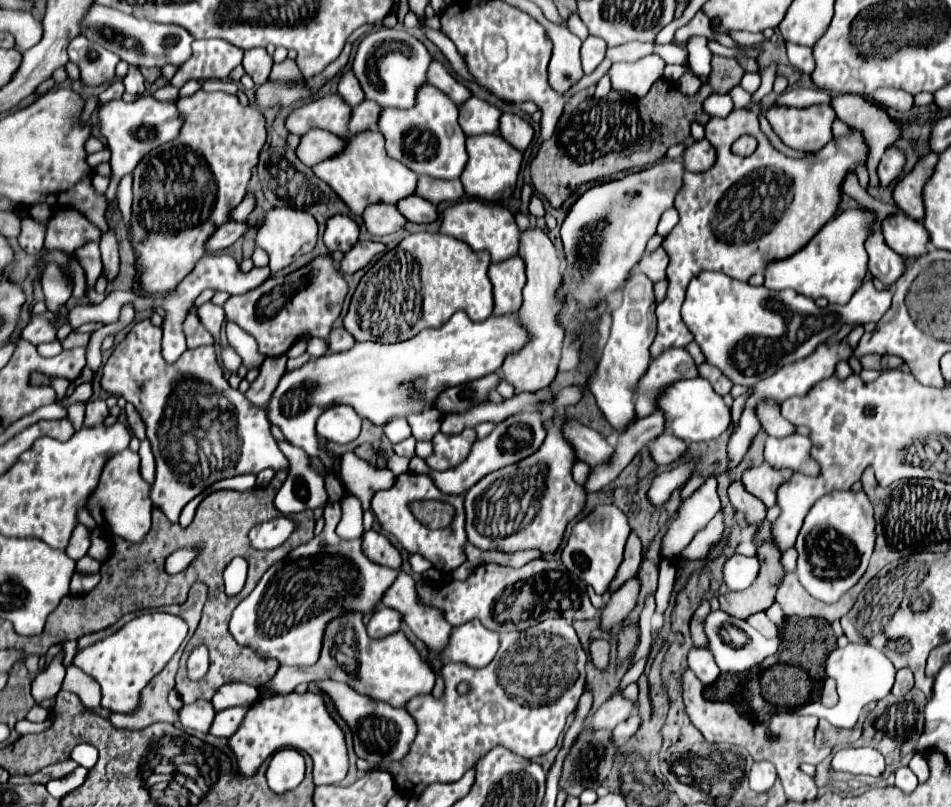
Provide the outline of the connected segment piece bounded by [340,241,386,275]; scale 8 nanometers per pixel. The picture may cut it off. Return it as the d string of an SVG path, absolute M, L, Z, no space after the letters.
M358 241L340 261L340 271L344 273L356 273L360 269L364 269L378 253L386 251L384 243L376 243L376 241Z

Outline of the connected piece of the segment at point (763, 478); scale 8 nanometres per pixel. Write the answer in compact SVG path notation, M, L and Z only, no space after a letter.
M766 461L758 467L748 467L742 473L742 483L748 493L758 497L764 505L772 507L776 503L776 489L782 481L792 475L790 469L772 469Z

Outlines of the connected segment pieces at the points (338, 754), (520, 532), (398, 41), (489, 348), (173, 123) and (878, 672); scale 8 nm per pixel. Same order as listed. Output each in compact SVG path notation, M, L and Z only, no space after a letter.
M312 691L258 699L248 709L238 731L228 737L228 745L236 755L238 771L246 773L246 777L256 773L262 761L268 755L276 753L278 749L306 751L314 759L314 785L340 783L348 773L348 753L344 733L328 713L322 695Z
M554 413L546 441L534 455L492 471L464 493L466 535L472 545L506 553L520 549L554 553L558 549L568 521L582 511L586 501L586 491L572 479L572 463L576 457L560 433L564 421L566 417Z
M380 27L370 31L358 45L352 59L352 71L360 81L364 97L376 101L380 107L400 107L408 109L416 101L416 91L426 83L426 69L432 57L426 47L402 29Z
M456 311L440 329L424 329L408 341L394 345L356 343L350 351L330 353L284 373L266 405L268 419L280 427L292 445L302 447L310 457L322 461L326 467L328 497L330 501L338 501L342 497L342 483L334 475L330 455L320 447L318 435L314 433L316 417L326 407L346 403L374 425L386 425L394 417L406 417L408 413L432 407L434 399L448 387L496 373L504 359L518 353L528 341L530 333L520 325L518 313L494 315L482 323L474 323L464 311Z
M142 95L136 101L124 101L124 99L112 99L112 101L100 101L98 103L98 129L106 141L106 147L110 149L112 157L112 173L114 177L110 179L110 187L106 191L106 199L112 201L116 197L116 189L120 179L134 171L136 165L140 163L140 159L156 149L162 143L172 141L178 133L180 133L180 125L182 125L182 117L174 105L174 101L170 103L160 103L156 99L152 99L150 95Z
M848 643L846 647L836 647L834 651L830 651L830 655L826 657L824 669L826 669L826 677L836 679L840 701L834 707L830 707L828 711L819 702L809 701L793 714L828 719L836 727L854 727L858 721L860 709L872 701L878 701L884 695L888 695L894 685L894 675L896 675L894 665L890 663L890 659L884 653L880 653L872 645L856 645L856 643Z

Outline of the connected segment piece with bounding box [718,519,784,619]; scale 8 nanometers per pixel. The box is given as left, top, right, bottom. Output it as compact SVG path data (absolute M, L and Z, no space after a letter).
M766 519L762 521L762 525L756 529L754 533L754 541L758 543L758 551L756 551L756 557L758 557L758 563L760 563L760 571L758 571L758 577L754 579L754 583L744 589L744 591L728 591L724 595L718 597L720 601L720 609L726 611L728 615L732 617L738 617L738 619L746 619L758 611L766 611L772 603L774 603L774 597L776 597L776 587L778 587L778 581L780 577L784 575L784 569L780 565L780 553L778 549L774 547L774 541L772 541L772 535L770 535L770 523L766 523Z

